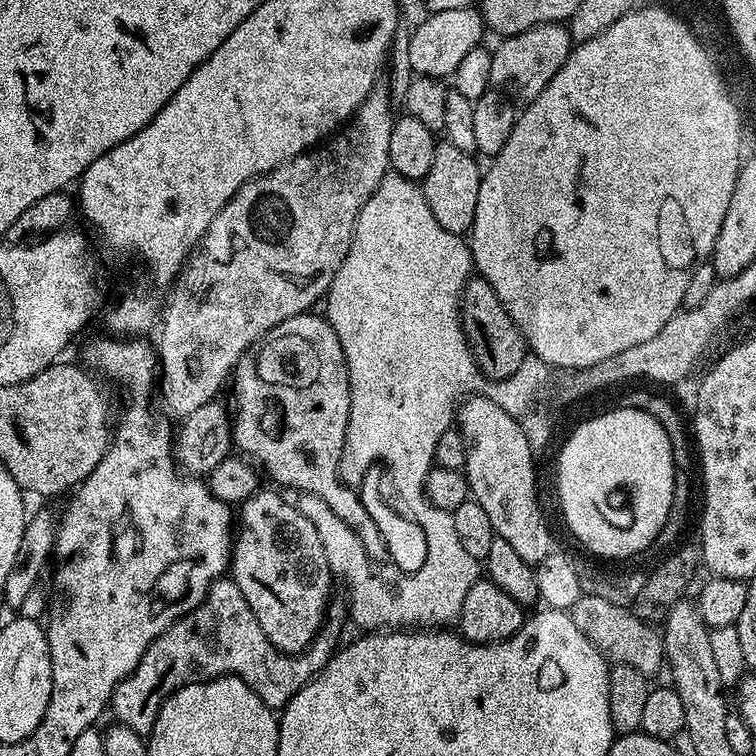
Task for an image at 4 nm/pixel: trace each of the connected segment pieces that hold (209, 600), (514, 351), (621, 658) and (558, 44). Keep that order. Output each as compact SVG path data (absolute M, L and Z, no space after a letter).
M230 578L215 580L204 601L193 612L187 612L183 618L174 621L158 638L154 638L146 654L142 654L135 670L125 680L121 680L114 690L110 701L110 712L116 715L115 723L125 724L139 736L147 737L162 706L172 693L177 692L185 684L204 684L207 680L217 680L219 676L238 677L243 684L250 686L250 690L254 690L254 694L258 694L258 698L262 698L262 702L266 702L268 708L284 709L290 702L290 698L294 698L294 694L298 694L302 686L310 683L338 651L338 645L341 643L340 635L344 632L344 620L346 624L349 614L347 603L343 599L336 599L329 599L328 610L324 613L324 624L316 631L316 638L311 645L303 652L289 654L278 651L268 641L266 634L262 634L262 626L258 626L246 598L242 598L242 590L238 590L236 583Z
M479 274L473 275L464 283L460 295L460 325L474 362L487 380L510 378L510 374L514 374L514 370L518 370L518 366L529 359L530 349L524 341L522 330L518 330L514 318L506 314L506 306L498 302L498 294L494 294L490 282L483 280Z
M582 594L578 598L578 602L574 602L574 606L570 609L570 615L574 626L578 626L578 630L582 630L582 634L586 634L586 638L604 655L605 660L612 664L634 666L634 670L638 670L643 676L649 678L655 677L654 674L659 668L661 671L662 665L665 663L664 645L657 629L651 623L639 620L628 608L614 606L614 602L606 602L606 598L594 598Z
M563 23L539 24L525 32L505 36L492 52L490 78L492 84L499 86L509 97L521 96L524 102L531 102L546 90L550 78L562 70L562 62L571 54L574 41Z

